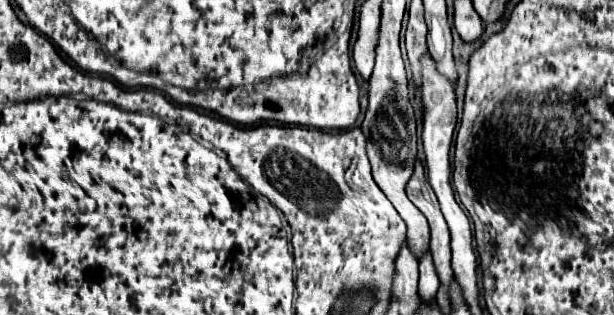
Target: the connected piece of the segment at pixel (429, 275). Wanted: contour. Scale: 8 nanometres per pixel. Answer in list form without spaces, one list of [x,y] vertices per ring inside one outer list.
[[[427,251],[425,255],[421,255],[421,259],[419,259],[419,271],[421,271],[421,277],[419,277],[419,295],[425,297],[425,299],[435,297],[441,283],[439,283],[435,265],[433,265],[431,251]]]

